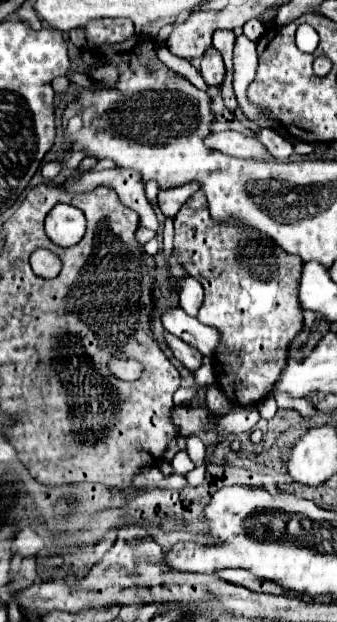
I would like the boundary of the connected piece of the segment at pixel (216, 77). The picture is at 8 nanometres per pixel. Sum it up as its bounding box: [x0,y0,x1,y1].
[199,48,225,86]

